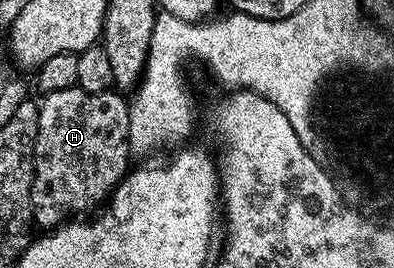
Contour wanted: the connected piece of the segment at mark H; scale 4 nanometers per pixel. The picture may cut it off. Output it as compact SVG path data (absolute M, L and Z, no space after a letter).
M74 85L43 95L30 192L32 220L37 227L62 226L77 216L87 215L87 210L103 207L126 177L130 169L128 102L116 93L120 92L91 94Z

